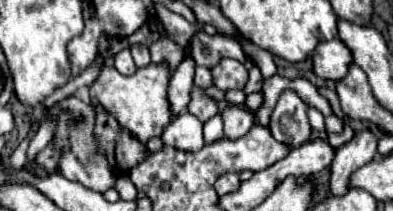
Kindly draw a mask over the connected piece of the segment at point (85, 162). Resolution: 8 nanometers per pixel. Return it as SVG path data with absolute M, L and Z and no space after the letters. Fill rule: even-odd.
M70 95L70 97L62 99L58 105L54 105L54 109L48 113L46 119L54 119L54 117L58 119L56 145L62 147L62 157L60 157L62 175L70 181L76 181L76 183L80 183L92 191L100 191L100 193L106 193L110 187L114 187L116 177L112 175L104 155L100 155L96 151L96 139L92 139L92 119L94 119L92 105ZM64 147L68 147L70 151L64 151Z

